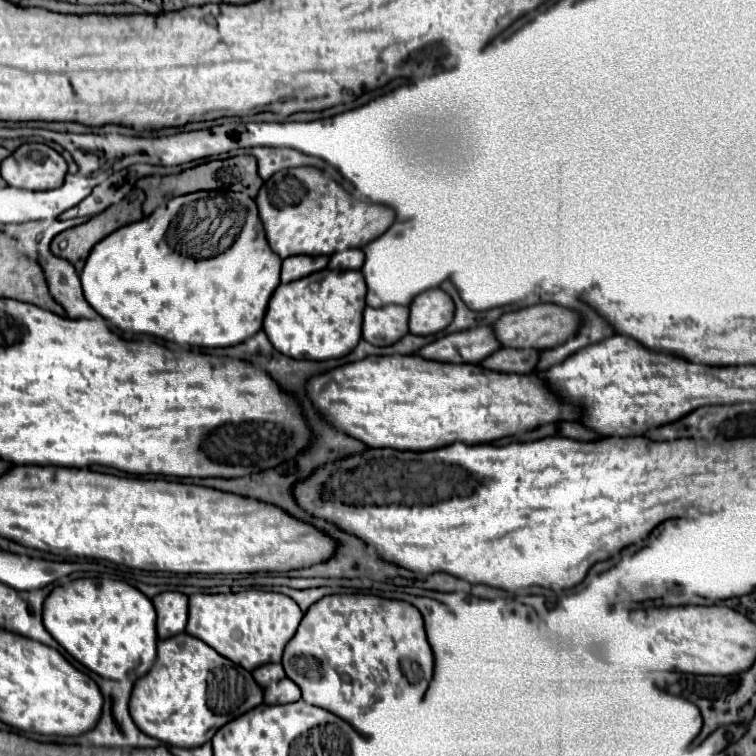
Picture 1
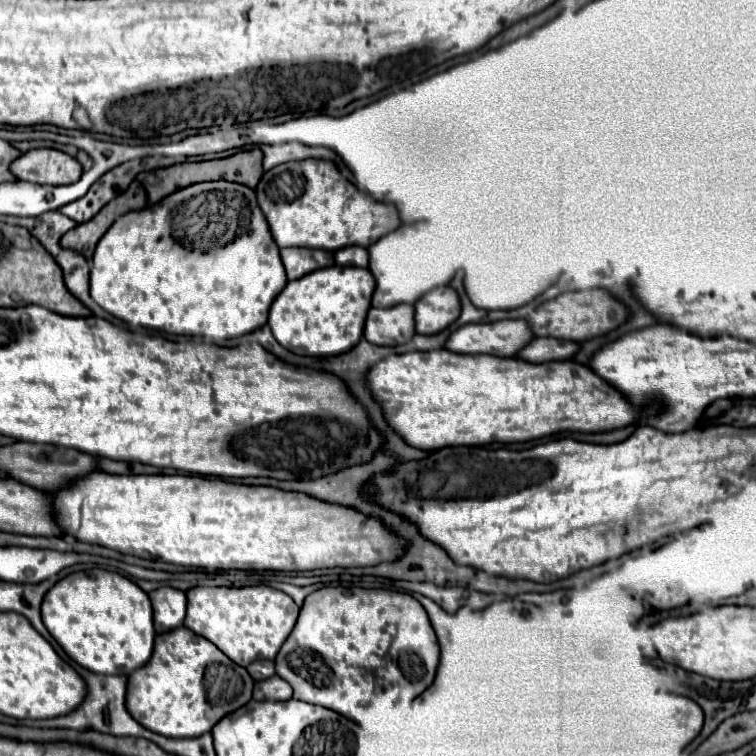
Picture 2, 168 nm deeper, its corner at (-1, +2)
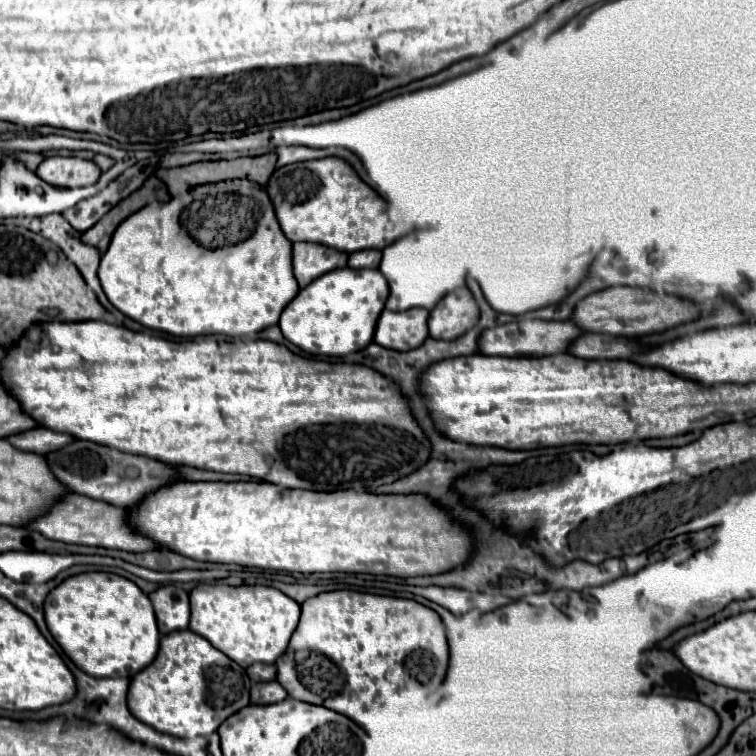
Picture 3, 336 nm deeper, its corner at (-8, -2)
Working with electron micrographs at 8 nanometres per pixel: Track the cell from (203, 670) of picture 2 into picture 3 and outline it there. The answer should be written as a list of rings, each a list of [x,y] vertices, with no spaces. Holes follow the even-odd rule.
[[[180,630],[162,636],[156,660],[148,668],[132,676],[128,688],[128,708],[138,720],[156,728],[158,732],[166,732],[178,738],[196,738],[216,732],[228,716],[250,704],[248,696],[250,678],[242,666],[238,666],[234,660],[228,660],[228,656],[224,656],[218,648],[212,648],[208,640],[196,636],[192,630]]]

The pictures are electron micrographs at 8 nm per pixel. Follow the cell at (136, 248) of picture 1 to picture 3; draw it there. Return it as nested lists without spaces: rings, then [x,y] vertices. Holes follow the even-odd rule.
[[[260,192],[264,200],[264,216],[252,232],[252,240],[244,244],[232,244],[232,248],[220,248],[220,252],[208,252],[200,244],[192,244],[180,228],[180,208],[184,208],[184,194],[172,198],[166,204],[152,202],[142,210],[128,216],[114,232],[112,242],[102,256],[98,278],[104,294],[122,314],[140,322],[146,328],[162,330],[174,336],[198,336],[198,334],[226,334],[244,336],[260,332],[278,324],[284,306],[298,294],[298,282],[292,272],[292,242],[284,236],[270,196]]]

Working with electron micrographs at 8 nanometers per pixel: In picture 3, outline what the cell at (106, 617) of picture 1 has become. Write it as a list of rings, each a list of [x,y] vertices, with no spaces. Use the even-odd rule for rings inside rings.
[[[86,572],[66,578],[46,596],[44,616],[50,634],[66,656],[80,670],[96,678],[132,678],[158,652],[160,632],[148,596],[134,582],[118,574]]]

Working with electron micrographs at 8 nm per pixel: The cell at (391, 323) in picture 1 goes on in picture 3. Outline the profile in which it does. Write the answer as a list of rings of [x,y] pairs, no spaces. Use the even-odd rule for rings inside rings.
[[[410,308],[404,312],[384,310],[378,320],[374,342],[384,348],[400,352],[418,348],[428,336],[426,322],[428,322],[426,308]]]

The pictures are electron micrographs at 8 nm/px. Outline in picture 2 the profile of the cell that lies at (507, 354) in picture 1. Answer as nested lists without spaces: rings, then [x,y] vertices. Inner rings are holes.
[[[533,338],[523,350],[517,352],[517,358],[525,362],[551,362],[551,360],[567,360],[579,350],[577,342],[555,340],[555,338]]]

